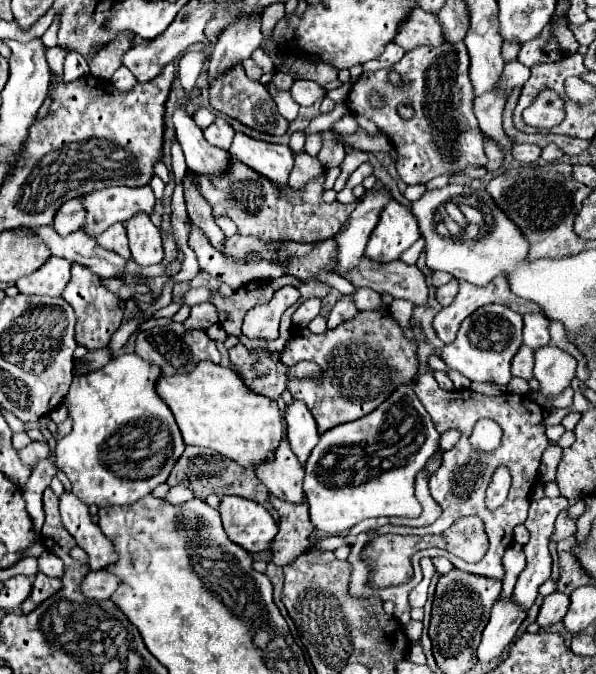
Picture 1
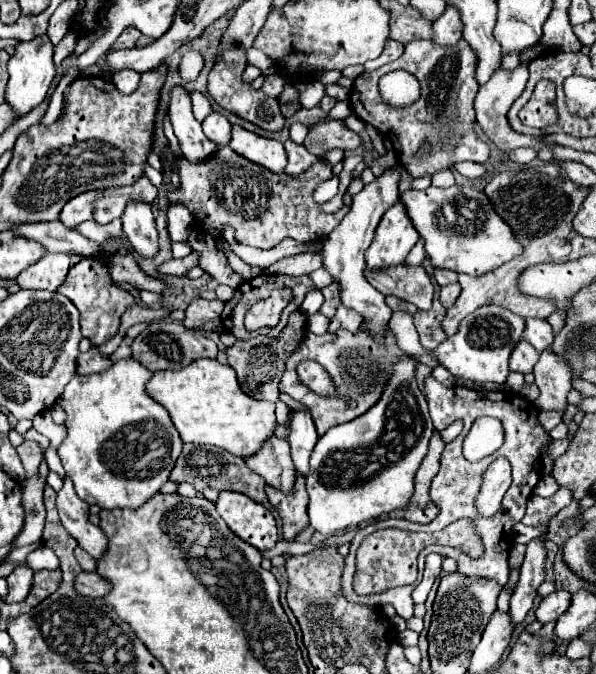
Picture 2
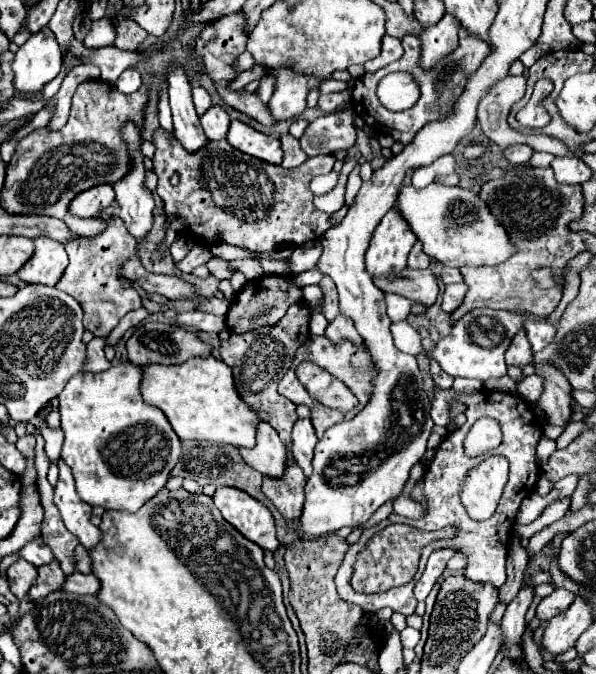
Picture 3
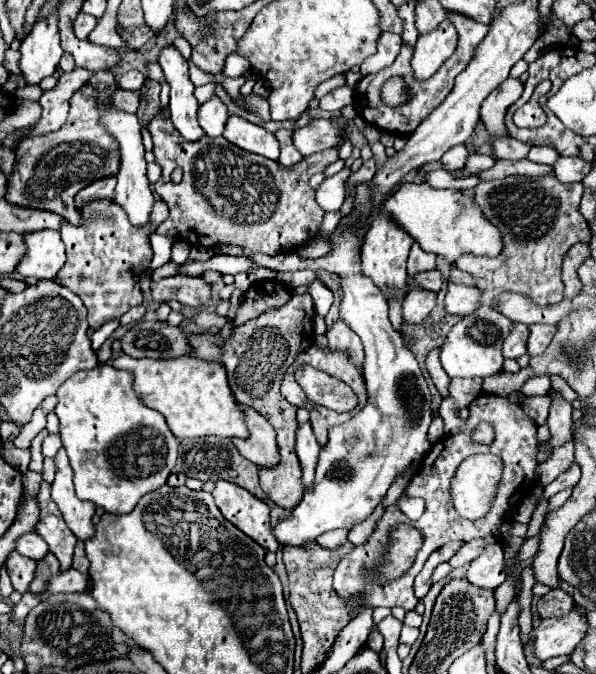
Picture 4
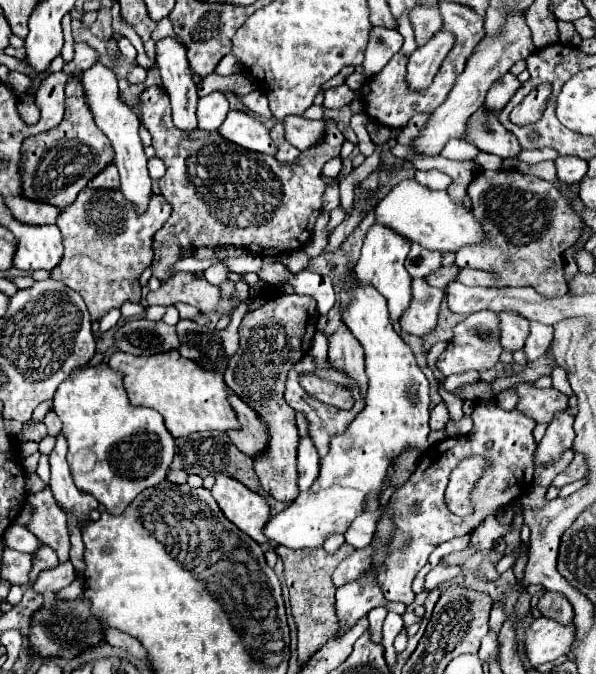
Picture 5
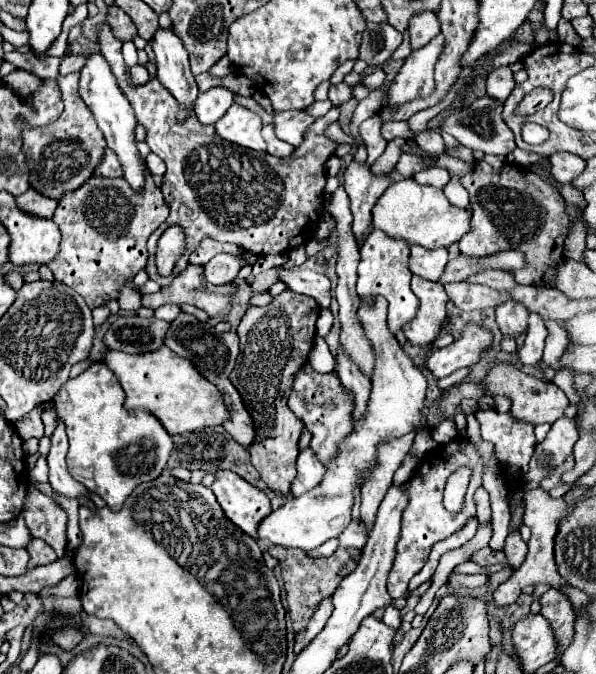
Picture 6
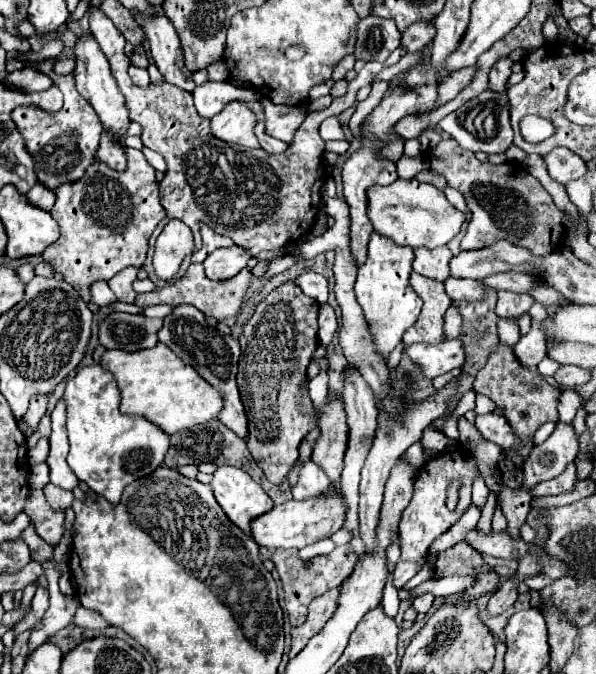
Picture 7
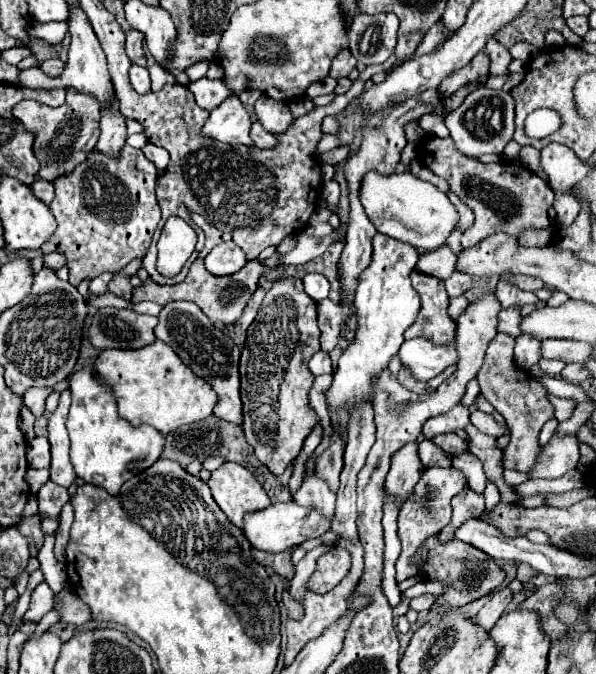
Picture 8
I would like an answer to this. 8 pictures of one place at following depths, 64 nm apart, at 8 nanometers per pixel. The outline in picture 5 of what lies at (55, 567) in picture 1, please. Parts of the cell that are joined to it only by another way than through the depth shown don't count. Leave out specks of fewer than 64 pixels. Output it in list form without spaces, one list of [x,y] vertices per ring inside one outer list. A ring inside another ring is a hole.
[[[12,524],[6,532],[4,532],[4,542],[8,548],[14,548],[18,552],[26,552],[26,554],[34,554],[42,542],[24,526],[18,526],[18,524]]]

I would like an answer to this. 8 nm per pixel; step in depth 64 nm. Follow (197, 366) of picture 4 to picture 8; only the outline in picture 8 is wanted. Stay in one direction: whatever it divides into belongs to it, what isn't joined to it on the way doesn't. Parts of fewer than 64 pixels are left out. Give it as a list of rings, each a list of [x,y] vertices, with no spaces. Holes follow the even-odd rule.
[[[160,340],[140,350],[102,350],[94,366],[98,376],[114,388],[118,412],[132,426],[150,424],[158,432],[168,434],[184,424],[212,416],[218,400],[206,380],[196,376],[176,352]]]

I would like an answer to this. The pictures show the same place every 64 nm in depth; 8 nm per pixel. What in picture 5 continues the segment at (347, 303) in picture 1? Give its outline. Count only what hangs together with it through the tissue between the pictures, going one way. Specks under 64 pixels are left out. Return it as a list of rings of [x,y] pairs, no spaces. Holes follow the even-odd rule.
[[[340,326],[330,336],[328,342],[330,342],[328,344],[328,360],[338,370],[342,370],[350,378],[354,378],[358,382],[360,392],[366,394],[368,378],[364,374],[364,350],[362,350],[360,342],[354,338],[354,334],[346,326]]]

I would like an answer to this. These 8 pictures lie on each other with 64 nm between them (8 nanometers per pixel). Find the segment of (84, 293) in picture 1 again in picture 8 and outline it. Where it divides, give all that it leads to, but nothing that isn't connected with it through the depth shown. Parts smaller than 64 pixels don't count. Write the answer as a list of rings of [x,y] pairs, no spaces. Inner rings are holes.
[[[124,146],[120,152],[120,160],[114,160],[110,156],[104,156],[100,152],[90,152],[88,160],[82,162],[72,174],[62,176],[54,182],[56,198],[50,204],[50,212],[54,214],[58,228],[52,234],[52,238],[44,244],[42,254],[60,252],[66,256],[66,266],[70,272],[68,282],[78,286],[82,280],[92,280],[100,276],[102,272],[118,272],[134,258],[144,258],[152,234],[162,218],[160,206],[154,194],[158,170],[150,160],[142,154],[142,150],[136,150],[132,146]]]

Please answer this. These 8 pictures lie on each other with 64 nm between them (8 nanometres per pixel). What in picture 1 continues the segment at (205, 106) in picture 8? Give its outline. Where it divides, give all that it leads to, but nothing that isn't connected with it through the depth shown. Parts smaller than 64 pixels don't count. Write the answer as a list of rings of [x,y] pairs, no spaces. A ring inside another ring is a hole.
[[[218,116],[214,120],[214,124],[204,130],[204,138],[208,140],[208,144],[212,144],[216,148],[228,150],[230,144],[232,144],[232,138],[234,138],[234,130],[222,116]]]

